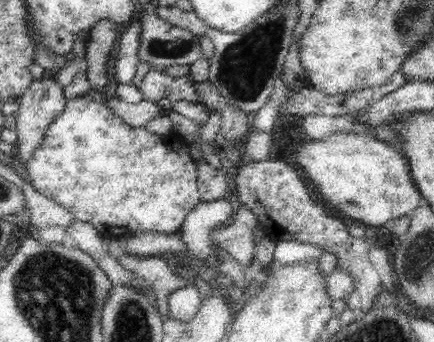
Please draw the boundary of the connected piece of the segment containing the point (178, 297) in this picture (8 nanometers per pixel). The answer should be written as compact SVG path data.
M194 283L172 292L169 298L171 318L184 324L191 323L200 312L203 299Z

